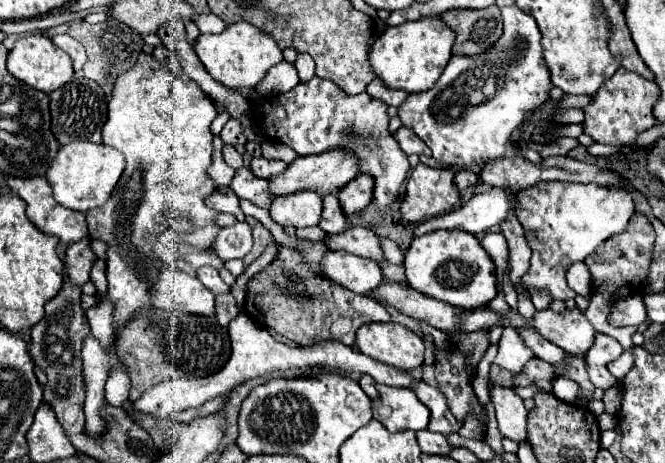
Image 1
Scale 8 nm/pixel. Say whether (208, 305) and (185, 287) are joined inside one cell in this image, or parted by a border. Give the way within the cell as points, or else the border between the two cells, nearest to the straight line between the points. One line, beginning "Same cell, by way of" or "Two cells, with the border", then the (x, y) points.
Same cell, by way of (185, 295)

